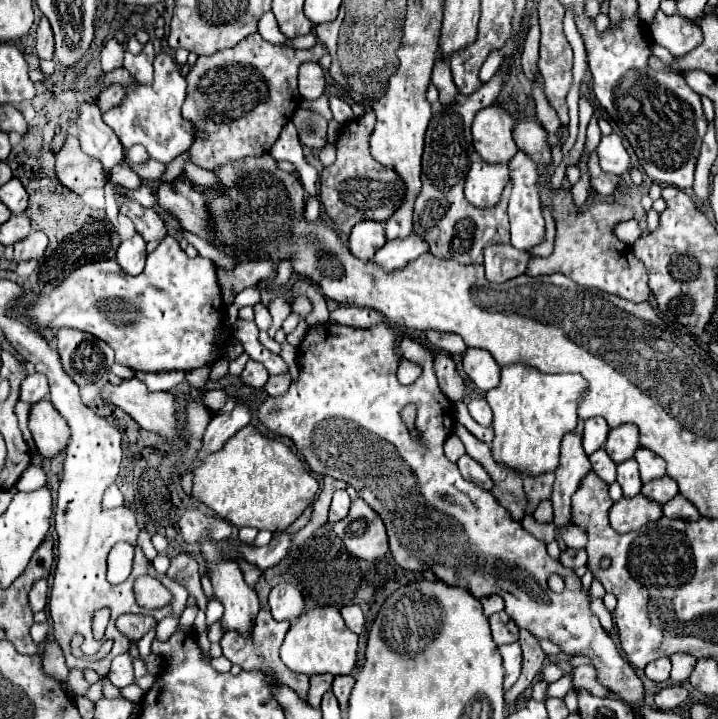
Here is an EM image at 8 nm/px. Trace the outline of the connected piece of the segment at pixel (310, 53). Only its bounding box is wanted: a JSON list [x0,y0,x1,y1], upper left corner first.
[182,32,328,170]

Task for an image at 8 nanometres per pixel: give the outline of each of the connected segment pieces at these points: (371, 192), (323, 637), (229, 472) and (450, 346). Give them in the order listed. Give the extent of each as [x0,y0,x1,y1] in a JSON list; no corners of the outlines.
[[320,112,404,236],[280,606,358,676],[194,426,318,532],[424,330,466,354]]

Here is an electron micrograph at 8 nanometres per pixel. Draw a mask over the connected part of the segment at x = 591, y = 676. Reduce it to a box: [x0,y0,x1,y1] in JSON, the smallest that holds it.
[572,666,610,696]

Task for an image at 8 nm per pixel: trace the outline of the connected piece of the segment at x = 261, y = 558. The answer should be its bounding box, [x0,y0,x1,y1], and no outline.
[238,534,294,570]

